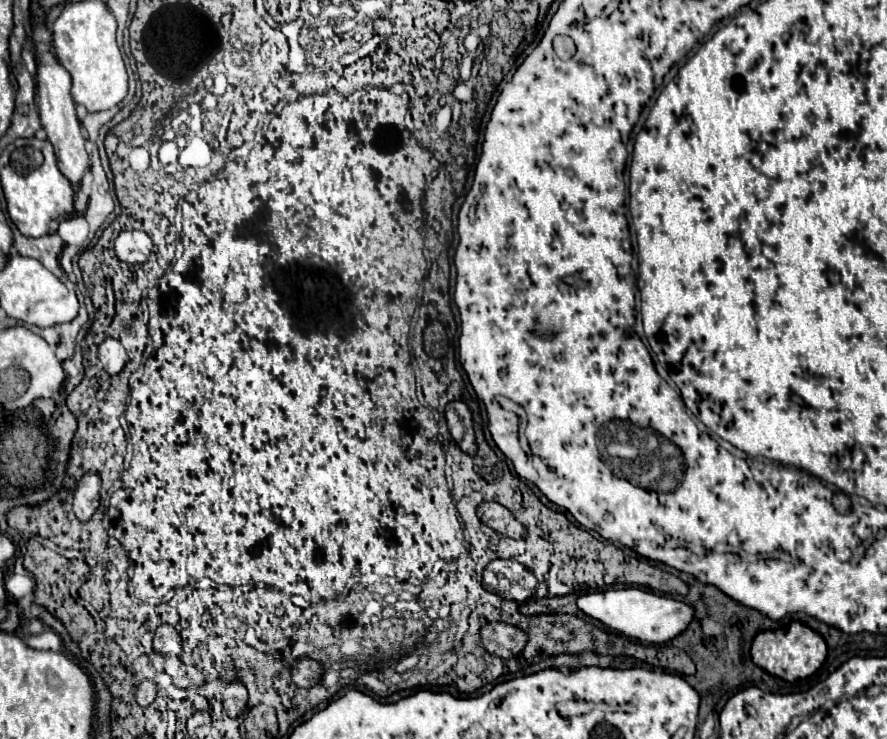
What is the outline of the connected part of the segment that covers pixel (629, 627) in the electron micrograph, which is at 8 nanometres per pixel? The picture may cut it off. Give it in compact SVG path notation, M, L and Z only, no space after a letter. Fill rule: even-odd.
M620 588L620 590L584 594L578 598L578 608L586 616L600 620L604 626L608 626L624 636L638 638L638 640L650 642L650 644L664 644L664 642L676 638L678 634L682 634L686 630L686 626L694 618L694 610L688 604L674 600L674 598L658 596L658 594L654 594L650 590L642 590L642 588Z

